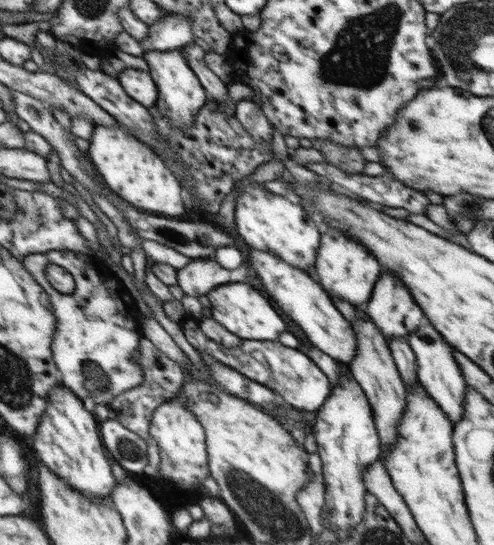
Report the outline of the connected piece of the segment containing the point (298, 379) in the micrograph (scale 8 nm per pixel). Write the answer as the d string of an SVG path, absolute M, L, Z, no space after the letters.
M187 318L182 322L182 329L188 342L200 354L206 353L213 356L218 362L246 375L250 380L270 387L278 394L280 401L299 411L315 412L325 404L325 400L330 396L332 384L330 384L329 378L302 351L298 352L298 350L288 348L288 346L282 346L282 343L277 340L246 341L241 339L241 343L236 346L224 346L210 340L202 332L199 323L199 320Z

